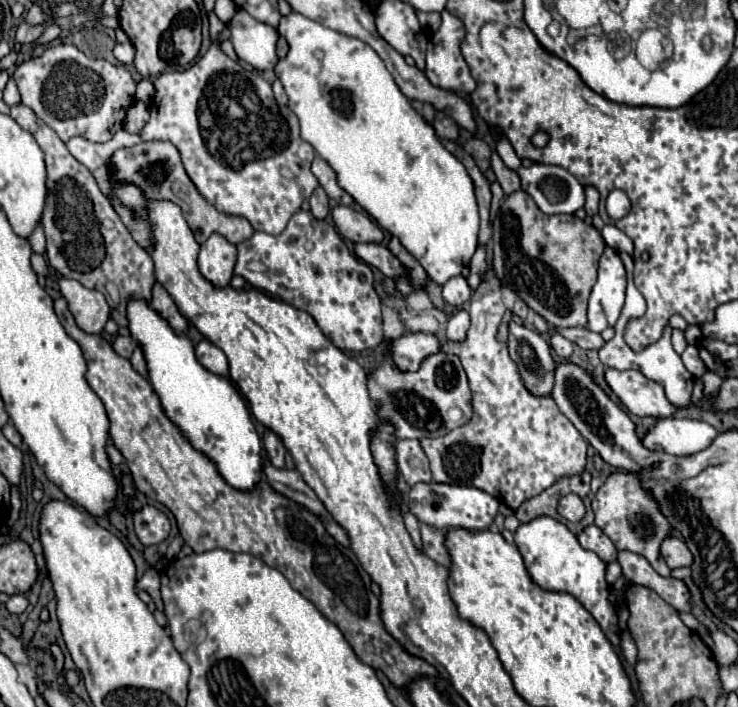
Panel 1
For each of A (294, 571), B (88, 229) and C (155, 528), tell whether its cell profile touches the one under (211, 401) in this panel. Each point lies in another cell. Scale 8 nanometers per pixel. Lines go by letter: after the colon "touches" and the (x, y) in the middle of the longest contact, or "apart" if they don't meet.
A: touches (194, 446)
B: touches (127, 307)
C: apart

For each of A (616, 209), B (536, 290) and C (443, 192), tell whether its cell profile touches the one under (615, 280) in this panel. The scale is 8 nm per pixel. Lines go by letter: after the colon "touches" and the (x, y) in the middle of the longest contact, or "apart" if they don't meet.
A: apart
B: touches (593, 284)
C: apart

